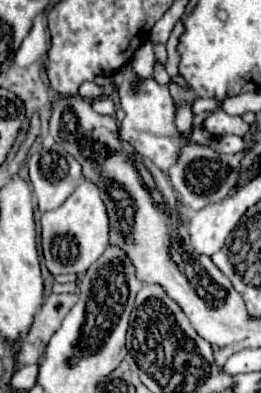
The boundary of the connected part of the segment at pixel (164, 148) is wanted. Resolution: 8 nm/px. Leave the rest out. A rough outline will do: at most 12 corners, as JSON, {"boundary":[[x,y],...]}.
{"boundary":[[126,64],[112,80],[126,118],[122,140],[168,172],[186,142],[212,144],[176,128],[170,88],[138,80]]}

